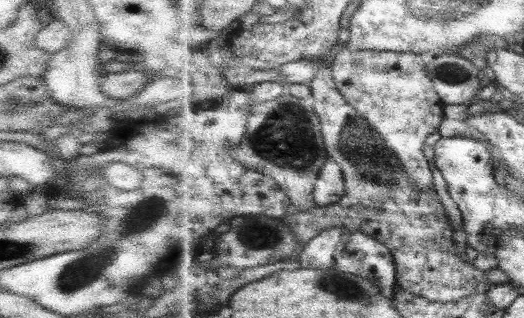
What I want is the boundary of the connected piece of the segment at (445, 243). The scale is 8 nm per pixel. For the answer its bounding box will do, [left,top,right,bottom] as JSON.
[284,62,493,302]

